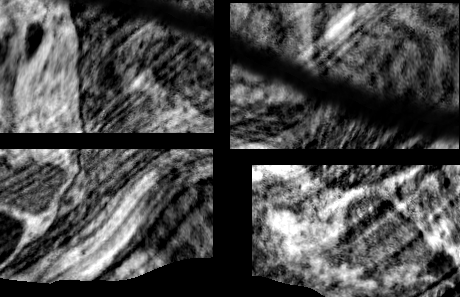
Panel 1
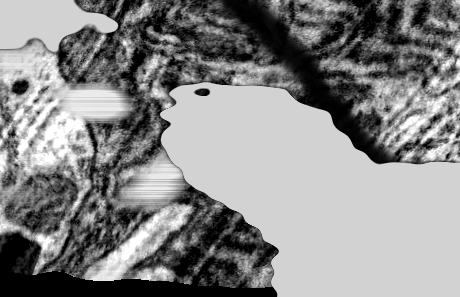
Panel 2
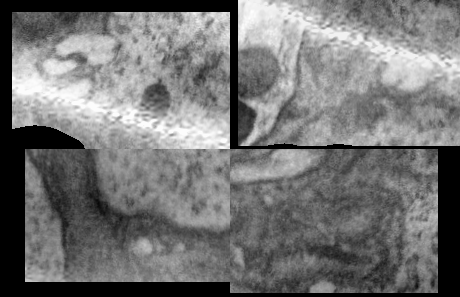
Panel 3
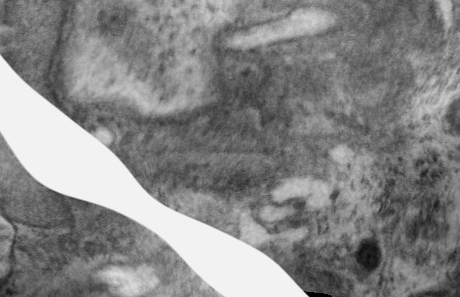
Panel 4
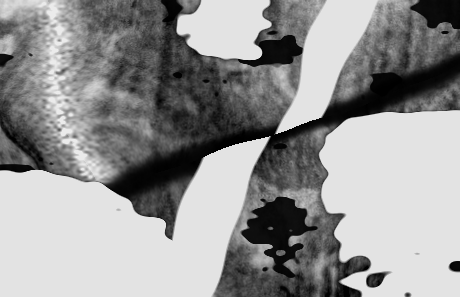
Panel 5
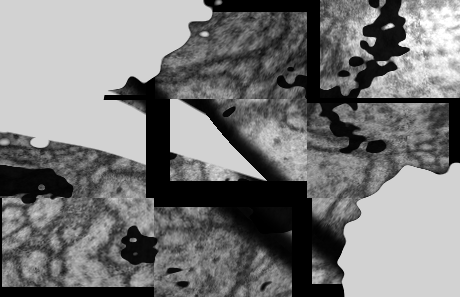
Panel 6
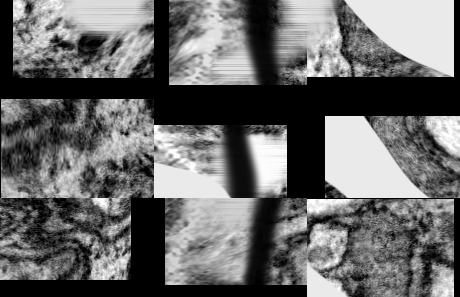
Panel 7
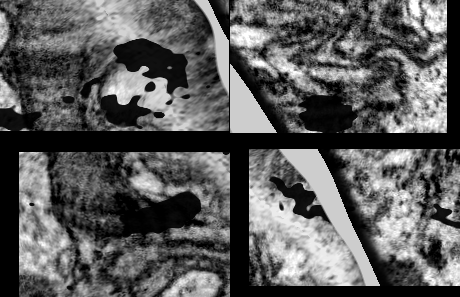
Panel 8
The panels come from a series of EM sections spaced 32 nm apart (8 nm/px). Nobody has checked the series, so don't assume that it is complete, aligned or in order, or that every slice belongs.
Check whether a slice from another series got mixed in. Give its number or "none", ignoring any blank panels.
6

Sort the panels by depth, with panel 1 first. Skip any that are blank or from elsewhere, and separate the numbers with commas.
1, 2, 5, 8, 7, 4, 3

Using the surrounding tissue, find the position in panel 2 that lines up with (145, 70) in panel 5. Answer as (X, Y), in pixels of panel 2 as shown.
(188, 8)

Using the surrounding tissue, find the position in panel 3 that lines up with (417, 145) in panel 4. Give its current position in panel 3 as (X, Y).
(402, 268)

